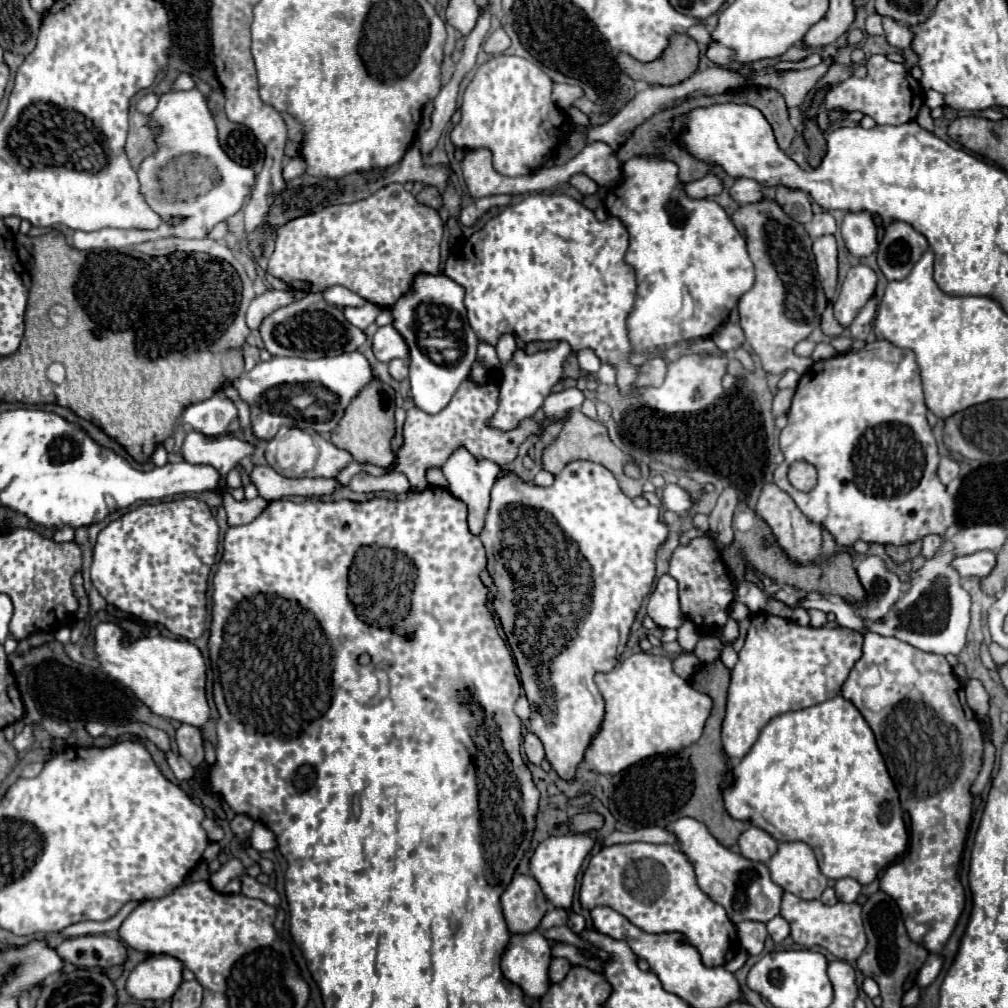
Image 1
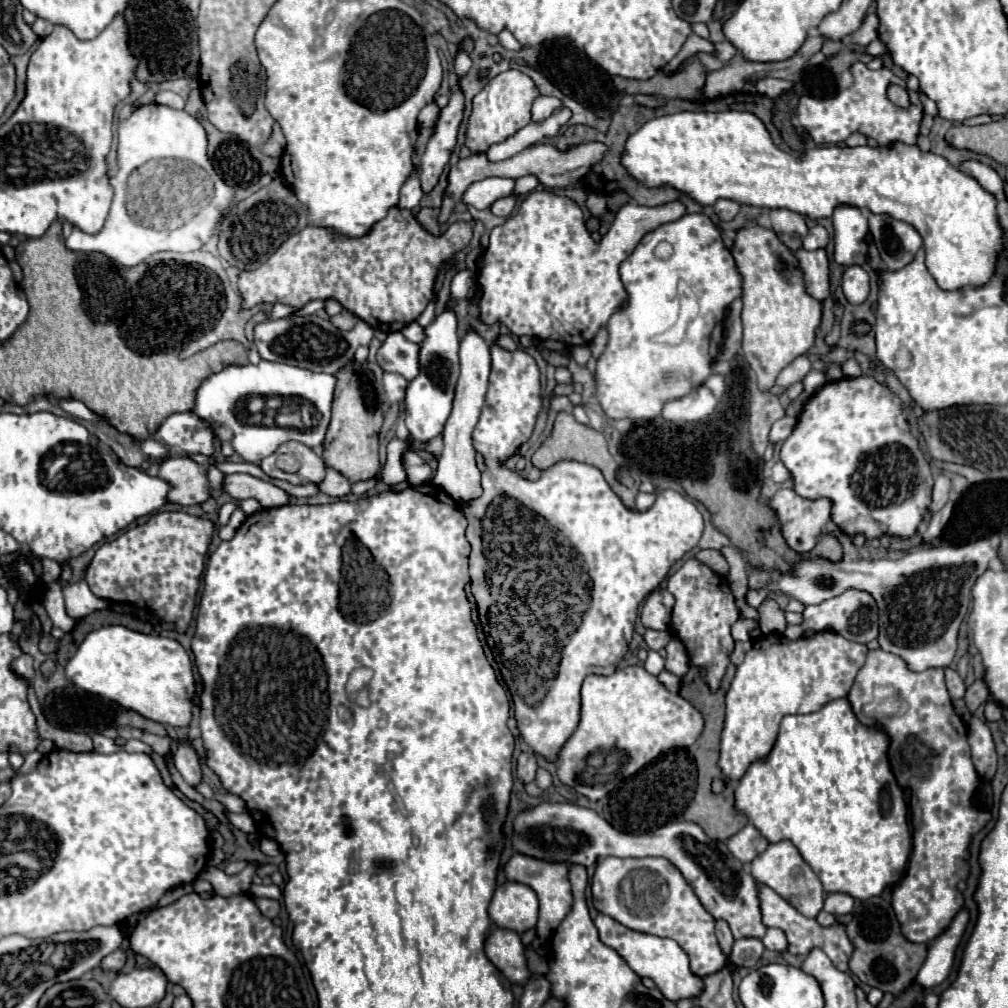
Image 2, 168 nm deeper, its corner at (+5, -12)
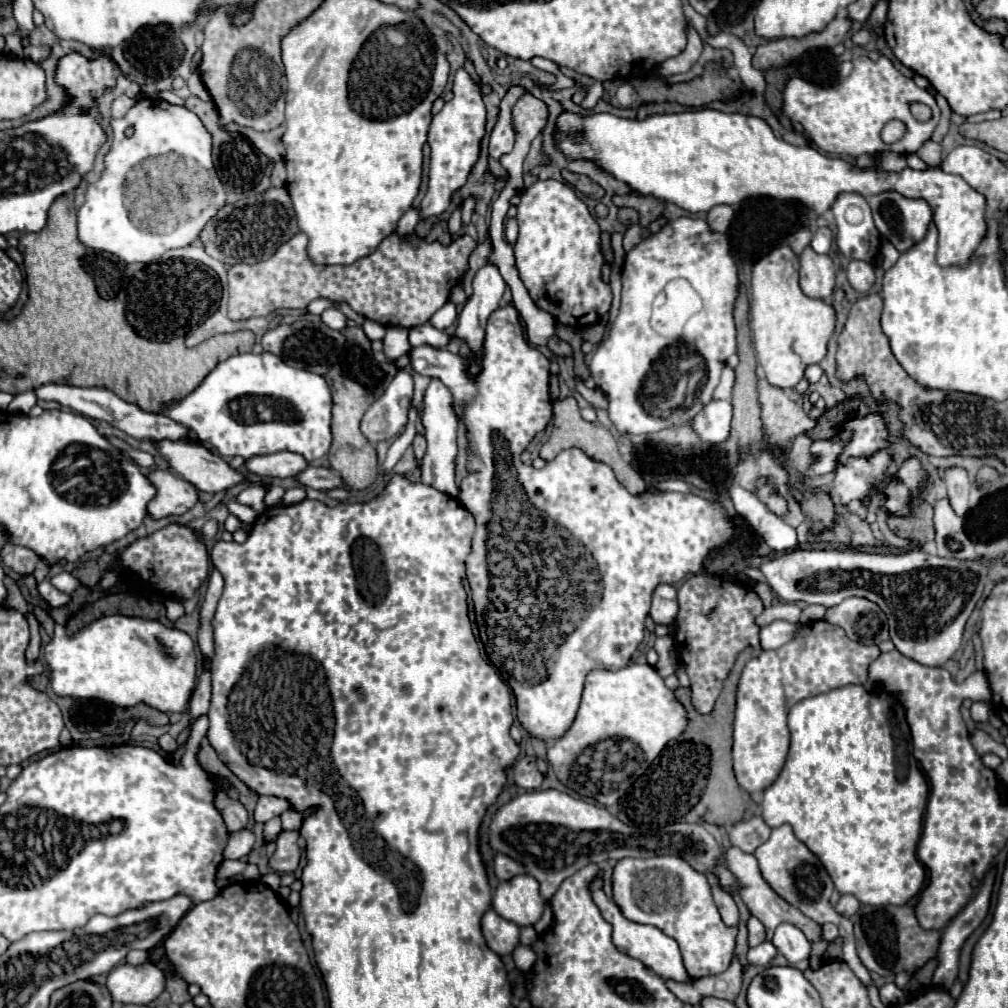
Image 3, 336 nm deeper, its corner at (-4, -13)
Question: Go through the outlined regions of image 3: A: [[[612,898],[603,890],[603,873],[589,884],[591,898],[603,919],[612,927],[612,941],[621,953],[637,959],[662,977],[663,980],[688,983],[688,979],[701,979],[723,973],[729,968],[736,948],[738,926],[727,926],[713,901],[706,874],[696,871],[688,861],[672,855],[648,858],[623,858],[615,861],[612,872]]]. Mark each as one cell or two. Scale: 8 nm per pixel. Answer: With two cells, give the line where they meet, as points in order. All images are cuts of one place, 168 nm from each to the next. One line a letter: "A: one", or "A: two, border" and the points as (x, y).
A: two, border (612, 897), (618, 908), (630, 920), (653, 924), (677, 943), (684, 968), (690, 977)

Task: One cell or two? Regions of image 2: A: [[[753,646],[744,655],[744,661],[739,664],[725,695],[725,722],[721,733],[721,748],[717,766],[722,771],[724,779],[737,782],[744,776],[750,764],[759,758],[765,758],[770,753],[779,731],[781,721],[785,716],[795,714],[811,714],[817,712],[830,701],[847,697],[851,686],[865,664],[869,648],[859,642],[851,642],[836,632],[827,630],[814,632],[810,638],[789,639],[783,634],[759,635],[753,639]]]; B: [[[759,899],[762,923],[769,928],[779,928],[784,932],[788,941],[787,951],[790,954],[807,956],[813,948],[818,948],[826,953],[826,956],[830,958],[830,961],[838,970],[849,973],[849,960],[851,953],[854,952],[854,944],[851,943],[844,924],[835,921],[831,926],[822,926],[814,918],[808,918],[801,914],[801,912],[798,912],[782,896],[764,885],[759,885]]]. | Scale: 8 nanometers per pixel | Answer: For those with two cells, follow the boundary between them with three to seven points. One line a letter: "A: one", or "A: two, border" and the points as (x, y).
A: one
B: one

